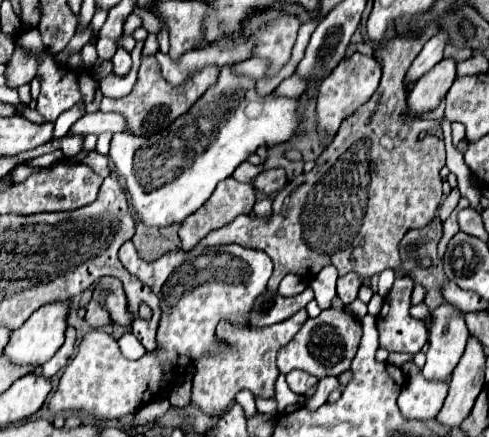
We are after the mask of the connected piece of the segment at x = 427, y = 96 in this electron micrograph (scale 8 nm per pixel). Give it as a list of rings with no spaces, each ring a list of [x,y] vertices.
[[[444,58],[426,76],[422,76],[408,94],[408,112],[412,116],[434,110],[456,80],[456,60]]]

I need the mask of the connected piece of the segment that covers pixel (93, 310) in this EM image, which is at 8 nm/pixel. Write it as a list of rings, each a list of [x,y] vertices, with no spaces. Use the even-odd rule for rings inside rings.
[[[90,300],[90,304],[88,304],[88,308],[86,308],[86,318],[84,318],[92,328],[102,328],[102,326],[106,326],[106,324],[110,324],[112,320],[110,320],[110,314],[106,312],[106,308],[100,304],[100,302],[96,302],[96,300]]]

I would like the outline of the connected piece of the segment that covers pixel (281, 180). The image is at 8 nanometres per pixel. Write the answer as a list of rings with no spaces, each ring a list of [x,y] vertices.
[[[276,168],[276,170],[264,170],[256,180],[254,180],[254,188],[262,190],[266,196],[280,192],[286,186],[288,178],[286,178],[286,170]]]

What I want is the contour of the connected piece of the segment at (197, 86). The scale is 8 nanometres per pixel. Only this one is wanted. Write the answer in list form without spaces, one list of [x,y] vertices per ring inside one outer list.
[[[146,56],[140,62],[138,68],[138,80],[132,88],[132,92],[124,98],[102,98],[100,102],[100,112],[118,112],[122,116],[126,116],[128,120],[128,132],[142,136],[148,130],[164,130],[168,128],[180,114],[184,114],[218,78],[218,66],[206,66],[198,72],[194,72],[194,76],[190,76],[190,80],[186,80],[186,84],[180,86],[172,86],[168,84],[158,68],[158,62],[154,56]]]

